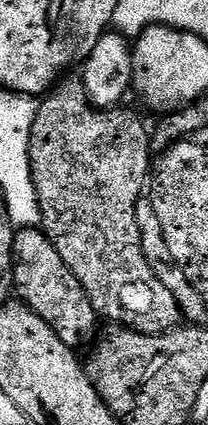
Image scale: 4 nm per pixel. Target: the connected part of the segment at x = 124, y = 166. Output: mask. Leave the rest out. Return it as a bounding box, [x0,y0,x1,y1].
[27,91,179,335]

